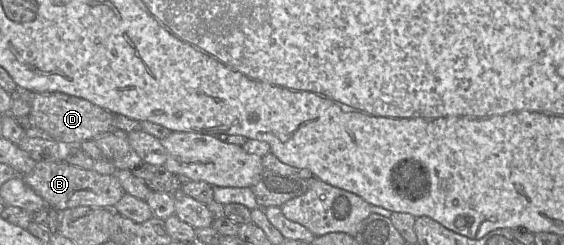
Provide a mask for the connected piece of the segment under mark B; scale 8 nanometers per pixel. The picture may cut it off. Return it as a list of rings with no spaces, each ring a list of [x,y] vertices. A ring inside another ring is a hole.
[[[39,161],[30,173],[22,177],[24,182],[45,200],[48,207],[59,212],[79,206],[113,209],[125,194],[114,174],[102,175],[66,162]]]

